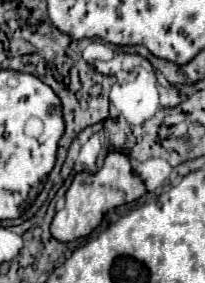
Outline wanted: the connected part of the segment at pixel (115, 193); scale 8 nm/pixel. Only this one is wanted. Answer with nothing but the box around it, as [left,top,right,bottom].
[50,151,146,241]

